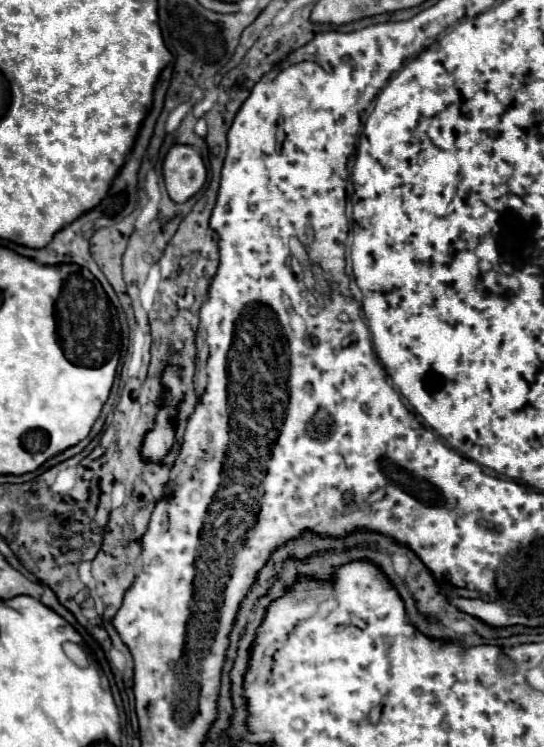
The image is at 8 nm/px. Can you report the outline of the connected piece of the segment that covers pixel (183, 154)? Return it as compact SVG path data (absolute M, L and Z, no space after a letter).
M174 145L164 159L164 181L172 201L184 203L206 181L206 167L198 151L190 145Z

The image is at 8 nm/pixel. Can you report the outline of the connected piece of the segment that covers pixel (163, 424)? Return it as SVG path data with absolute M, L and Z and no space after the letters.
M168 403L160 409L154 431L150 431L142 445L142 457L148 461L162 461L170 447L174 445L174 427L172 427L172 407Z

